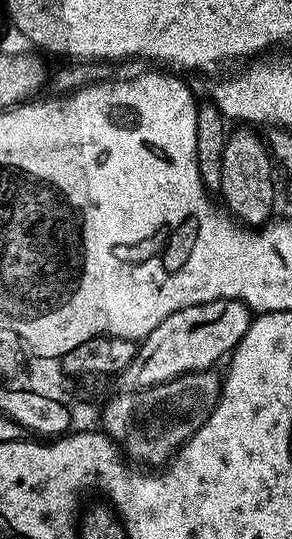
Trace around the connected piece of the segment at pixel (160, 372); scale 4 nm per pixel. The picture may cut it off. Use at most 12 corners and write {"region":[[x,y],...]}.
{"region":[[240,300],[186,306],[119,373],[125,389],[221,363],[252,325]]}

